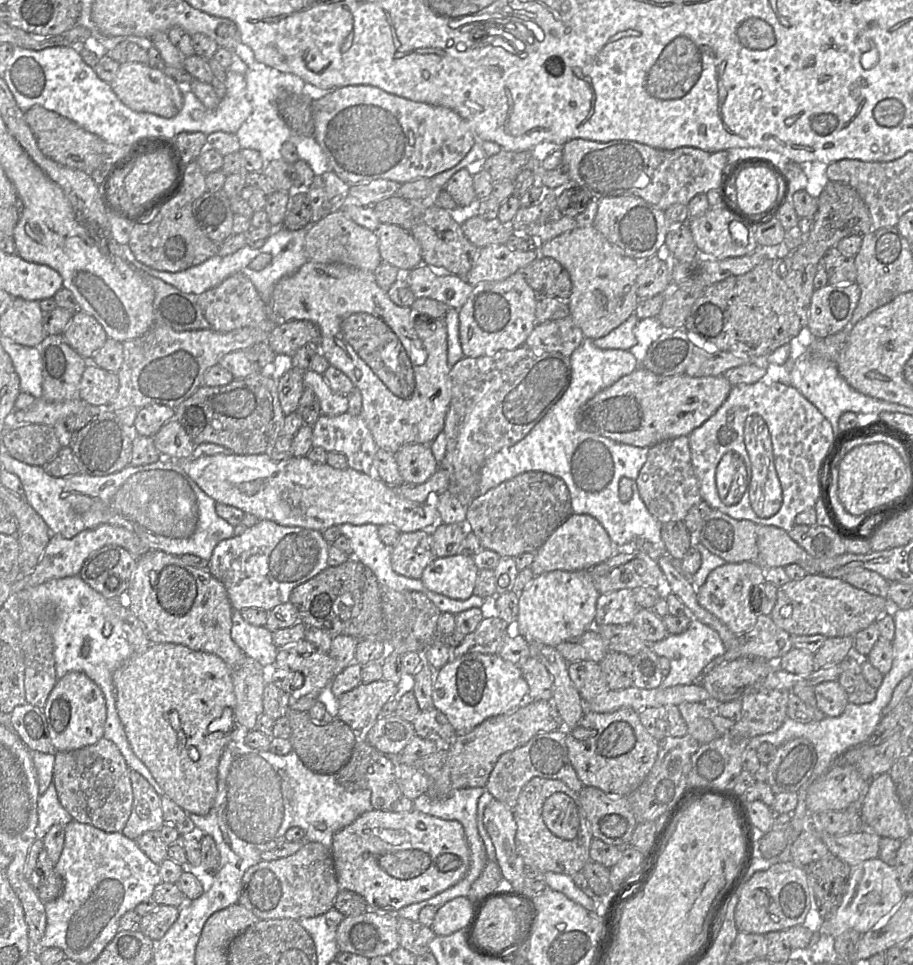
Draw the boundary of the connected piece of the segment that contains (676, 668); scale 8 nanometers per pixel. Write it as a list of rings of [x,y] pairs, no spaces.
[[[694,618],[691,620],[686,631],[678,635],[669,634],[663,640],[652,643],[651,649],[658,657],[666,657],[670,661],[670,671],[668,675],[663,678],[660,685],[661,688],[668,688],[676,685],[690,685],[697,682],[704,674],[704,669],[707,665],[716,657],[719,657],[725,653],[725,645],[719,634],[712,628]]]

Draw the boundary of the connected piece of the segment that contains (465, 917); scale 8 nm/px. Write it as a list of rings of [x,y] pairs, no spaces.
[[[459,896],[444,905],[436,912],[431,929],[436,936],[448,936],[464,929],[471,916],[469,897]]]

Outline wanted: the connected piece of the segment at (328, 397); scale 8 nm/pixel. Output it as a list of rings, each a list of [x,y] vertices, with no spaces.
[[[312,370],[304,372],[304,383],[311,387],[316,394],[321,407],[322,415],[337,416],[348,411],[348,398],[331,390],[323,375]]]

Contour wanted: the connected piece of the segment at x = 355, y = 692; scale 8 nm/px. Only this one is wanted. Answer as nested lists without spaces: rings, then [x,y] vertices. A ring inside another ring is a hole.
[[[384,679],[371,683],[361,683],[338,698],[336,719],[346,723],[356,733],[364,733],[380,717],[382,707],[390,698],[396,695],[397,691],[397,684]]]

